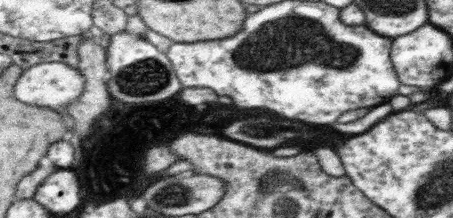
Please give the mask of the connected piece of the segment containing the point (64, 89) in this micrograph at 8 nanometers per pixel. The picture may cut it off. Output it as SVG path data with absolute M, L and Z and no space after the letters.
M62 62L40 63L25 70L17 96L33 106L60 110L74 103L84 88L85 77L77 67Z

